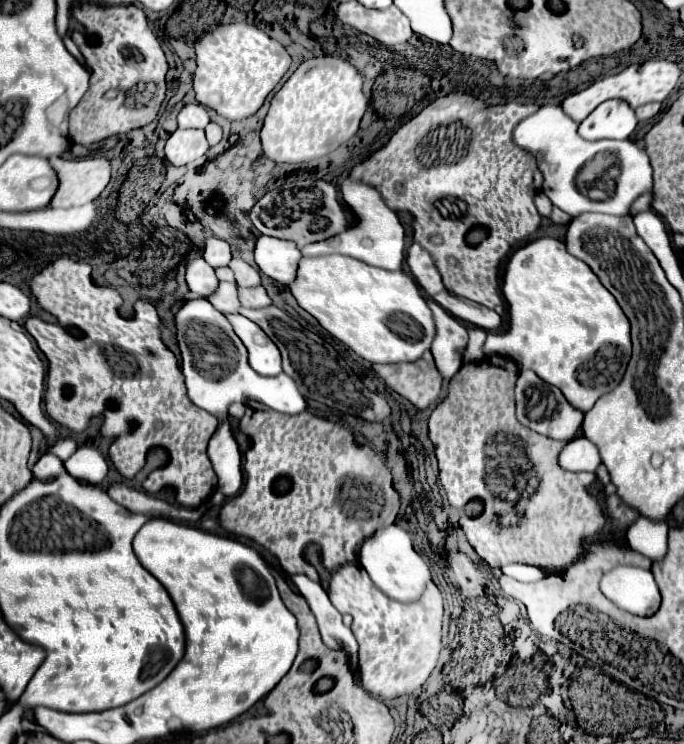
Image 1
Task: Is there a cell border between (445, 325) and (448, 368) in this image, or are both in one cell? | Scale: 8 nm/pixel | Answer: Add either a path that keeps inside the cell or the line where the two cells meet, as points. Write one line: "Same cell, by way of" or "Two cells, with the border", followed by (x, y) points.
Same cell, by way of (443, 332)

